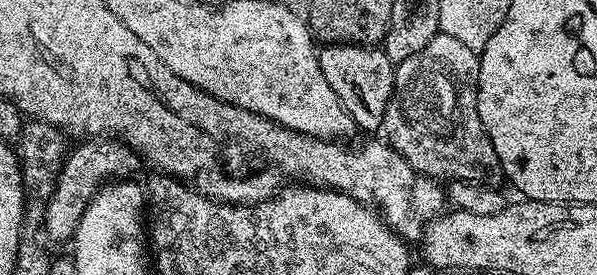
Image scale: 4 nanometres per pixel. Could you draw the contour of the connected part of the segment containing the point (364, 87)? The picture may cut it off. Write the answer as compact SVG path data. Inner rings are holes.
M331 43L320 48L317 56L319 65L331 85L331 89L337 91L337 96L341 98L341 104L349 111L349 116L358 128L365 131L373 131L382 126L385 121L385 110L389 104L389 99L393 95L393 72L395 65L387 56L384 50L372 47L358 47L356 43Z

